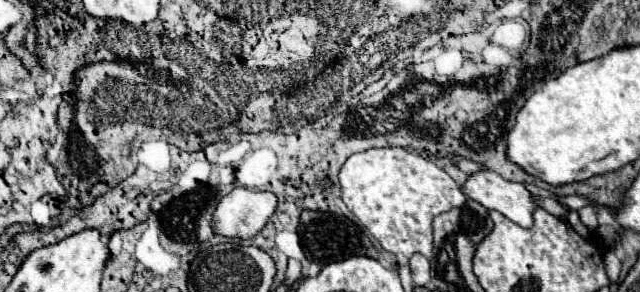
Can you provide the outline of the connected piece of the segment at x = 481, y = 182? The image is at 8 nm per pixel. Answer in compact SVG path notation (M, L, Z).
M475 171L467 177L467 181L461 185L461 191L475 199L477 203L481 203L485 209L495 209L499 211L501 215L505 215L507 219L511 219L513 223L521 225L521 227L531 227L533 225L533 217L531 213L535 211L535 203L531 201L531 193L521 185L521 183L515 183L515 181L507 181L503 179L499 173L493 173L493 171Z

